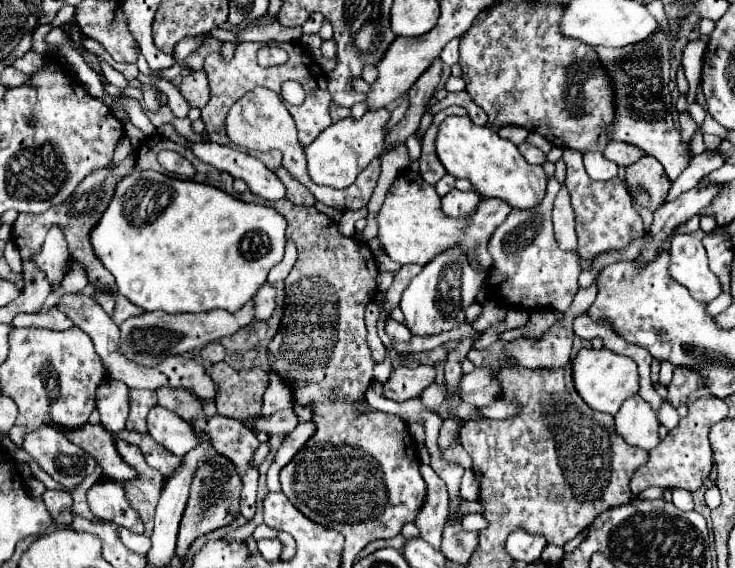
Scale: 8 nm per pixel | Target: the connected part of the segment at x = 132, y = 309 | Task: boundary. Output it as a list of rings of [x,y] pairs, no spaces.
[[[117,296],[115,312],[113,312],[113,320],[115,320],[115,324],[123,324],[127,318],[141,316],[141,314],[145,314],[143,308],[137,308],[137,306],[131,304],[129,300],[125,300],[125,296]]]

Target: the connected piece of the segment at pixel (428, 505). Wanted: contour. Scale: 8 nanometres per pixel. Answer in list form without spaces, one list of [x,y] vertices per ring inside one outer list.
[[[429,464],[421,466],[421,476],[427,482],[427,498],[425,504],[415,520],[417,528],[421,530],[421,538],[427,540],[433,548],[441,546],[441,532],[447,522],[449,514],[449,496],[445,482],[433,472]]]

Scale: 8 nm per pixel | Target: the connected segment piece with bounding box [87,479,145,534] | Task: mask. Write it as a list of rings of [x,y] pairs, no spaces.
[[[111,480],[95,483],[87,490],[87,502],[91,512],[99,520],[115,522],[117,526],[127,528],[133,534],[143,534],[143,522],[137,510],[125,498],[121,482]]]

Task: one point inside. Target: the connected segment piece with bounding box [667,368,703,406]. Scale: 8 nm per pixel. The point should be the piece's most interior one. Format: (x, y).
(684, 383)

